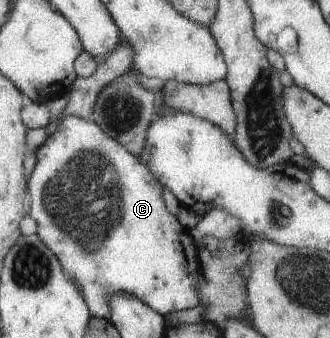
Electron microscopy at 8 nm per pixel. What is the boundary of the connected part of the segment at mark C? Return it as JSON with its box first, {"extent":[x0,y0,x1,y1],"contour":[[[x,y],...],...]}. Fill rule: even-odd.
{"extent":[27,115,200,322],"contour":[[[68,115],[59,122],[55,133],[51,134],[39,149],[36,149],[33,159],[35,163],[31,170],[32,174],[28,178],[27,195],[31,197],[31,205],[29,205],[31,209],[28,214],[37,222],[38,232],[36,234],[39,236],[39,239],[51,249],[67,277],[77,285],[85,303],[88,305],[89,313],[94,318],[101,318],[107,322],[110,321],[112,311],[109,310],[108,302],[114,296],[109,293],[113,292],[124,292],[136,297],[163,317],[171,312],[182,312],[183,310],[197,308],[200,305],[198,297],[199,244],[195,243],[192,235],[189,233],[189,229],[181,226],[177,217],[169,213],[162,196],[162,185],[149,171],[149,168],[139,162],[138,158],[129,153],[115,139],[109,137],[91,119],[87,120],[85,117]]]}

